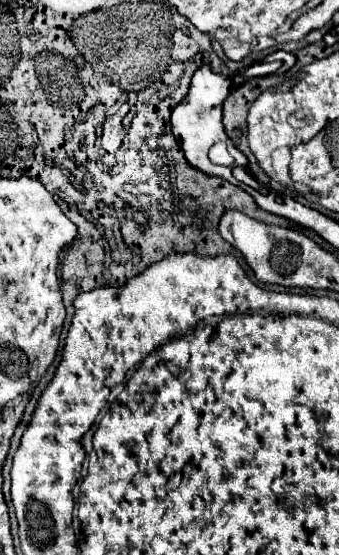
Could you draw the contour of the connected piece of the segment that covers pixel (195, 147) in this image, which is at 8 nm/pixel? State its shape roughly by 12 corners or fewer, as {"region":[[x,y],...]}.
{"region":[[202,66],[172,110],[190,166],[216,176],[208,150],[230,142],[222,104],[232,76]]}

